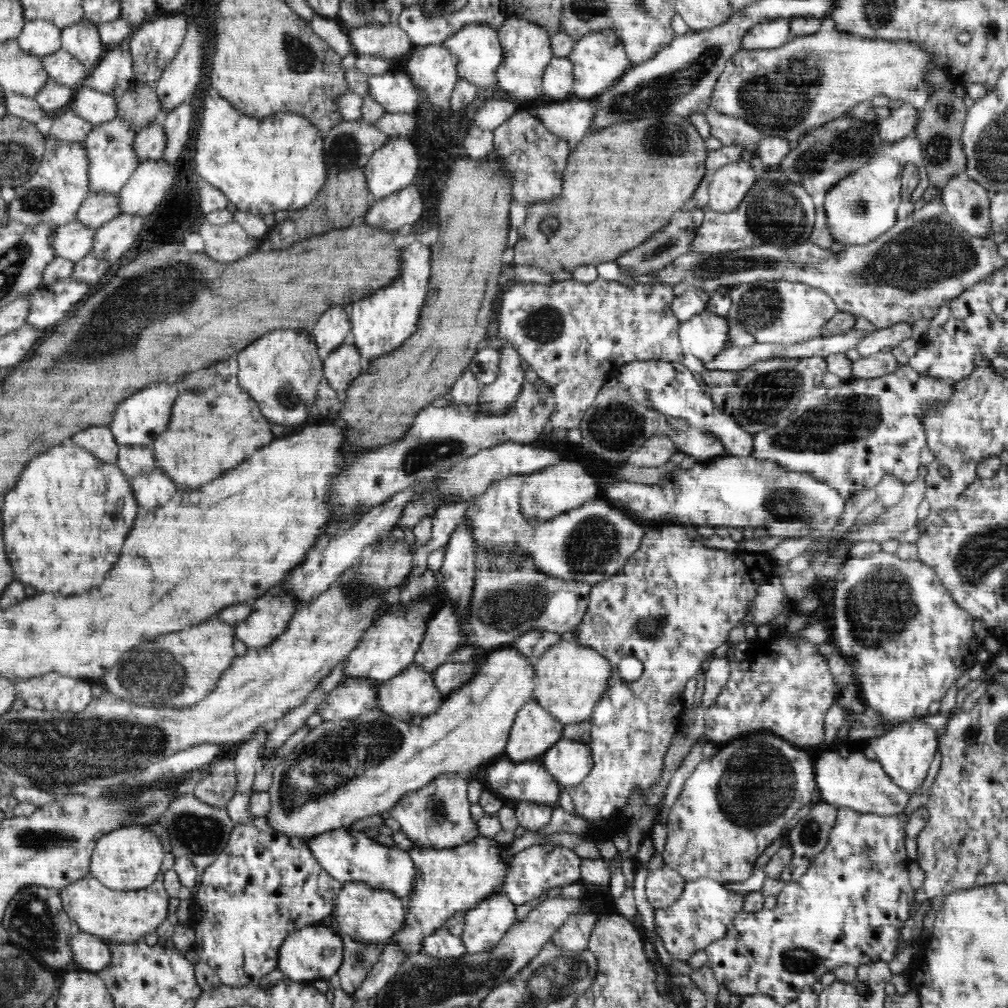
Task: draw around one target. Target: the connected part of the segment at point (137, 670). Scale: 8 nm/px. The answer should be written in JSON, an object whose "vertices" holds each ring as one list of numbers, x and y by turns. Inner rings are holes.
{"vertices":[[213,617,192,628,178,628,144,640,104,674,104,689,129,704,172,710,192,708,216,689,219,679,232,666,236,658,234,637,234,627]]}

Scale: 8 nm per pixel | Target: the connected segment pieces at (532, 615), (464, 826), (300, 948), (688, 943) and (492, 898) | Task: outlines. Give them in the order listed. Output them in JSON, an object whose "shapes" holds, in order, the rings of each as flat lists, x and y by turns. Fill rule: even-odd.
{"shapes":[[[478,549,475,554,476,574,467,617,456,617,456,609,452,608,447,601,443,601,427,622,424,638,414,658,414,665,421,666,427,671,434,671,447,664,453,651,465,646,464,642,467,642,468,647,476,647,476,651,482,656,488,651,510,646,513,640,528,630,548,630,556,634,564,634,582,622,589,603,590,583,565,581,562,578,550,577,546,573,537,572,536,565,532,565,532,559,528,555,514,555,509,562,498,556,492,556,492,549,489,550,489,554,491,555,489,559,486,559,484,549]],[[442,773,428,786,408,794,392,807,386,816,392,816,414,847,424,846,444,850,456,848,478,838,476,820,470,815,468,784,464,774]],[[328,922,305,927,286,937,279,948,277,968,293,981,311,983,317,979,329,980,344,960,343,950,341,935,334,932]],[[699,878,694,882,687,882,681,897,665,909,655,909,654,926,658,937,664,943,664,948,671,958,687,962,692,955,698,954,705,948,726,935,728,924,736,914,742,912,744,896,736,895,713,878]],[[497,891,464,912,464,931,460,937,466,954,488,952,494,948,515,923,515,909,509,897]]]}

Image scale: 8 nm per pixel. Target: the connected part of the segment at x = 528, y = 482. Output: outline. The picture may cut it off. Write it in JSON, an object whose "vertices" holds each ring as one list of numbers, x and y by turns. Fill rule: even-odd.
{"vertices":[[574,459,558,462,556,465,544,467,540,471,529,474,521,486,520,510,523,518,537,518,539,521,547,521,555,516,578,509,591,500,601,496,596,475,584,464]]}

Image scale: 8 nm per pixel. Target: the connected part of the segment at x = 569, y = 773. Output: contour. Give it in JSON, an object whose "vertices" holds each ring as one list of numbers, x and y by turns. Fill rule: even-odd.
{"vertices":[[560,738,539,761,559,786,570,789,580,785,590,774,593,754,589,744]]}

